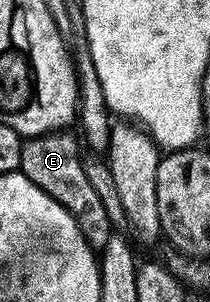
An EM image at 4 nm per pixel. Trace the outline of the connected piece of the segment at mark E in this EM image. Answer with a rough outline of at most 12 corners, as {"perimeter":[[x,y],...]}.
{"perimeter":[[72,130],[20,145],[19,171],[103,250],[114,234]]}

